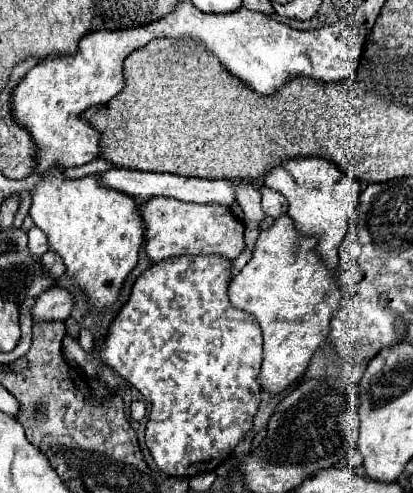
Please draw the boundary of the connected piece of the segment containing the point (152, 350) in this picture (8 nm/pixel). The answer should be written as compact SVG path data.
M180 255L180 257L168 257L168 259L164 259L164 261L156 263L156 265L150 265L134 281L132 293L130 293L128 301L122 305L122 309L118 311L118 315L114 317L112 325L108 327L108 335L106 335L106 341L102 343L102 347L94 347L90 351L84 351L80 347L78 339L74 339L72 335L64 335L64 339L62 339L62 355L64 355L64 359L72 367L78 367L80 371L84 371L86 377L98 377L102 365L106 365L106 367L114 369L120 377L130 381L152 403L148 425L146 425L146 445L148 445L156 465L164 473L168 473L172 477L194 477L194 475L200 475L200 473L214 471L218 465L222 465L234 453L236 445L252 429L252 421L254 421L254 415L256 415L258 405L260 405L262 385L260 385L260 381L256 377L260 375L260 365L262 365L262 331L260 331L260 325L258 325L258 321L256 321L256 317L252 313L238 311L236 307L232 307L232 303L228 299L228 283L230 283L232 265L234 265L232 259L224 259L220 255L194 255L194 257Z

